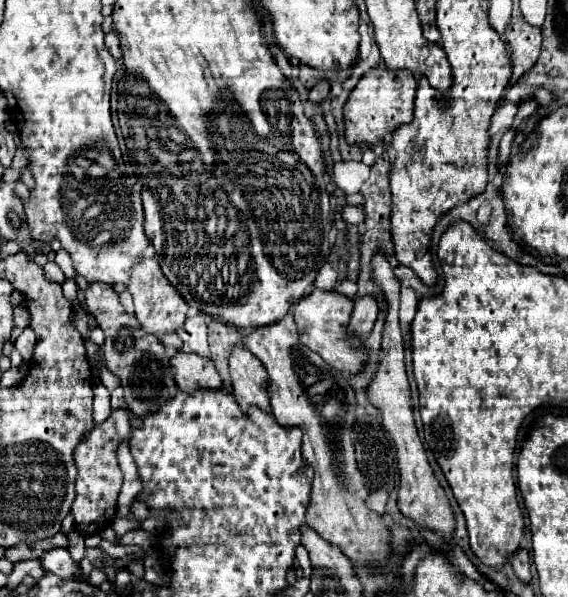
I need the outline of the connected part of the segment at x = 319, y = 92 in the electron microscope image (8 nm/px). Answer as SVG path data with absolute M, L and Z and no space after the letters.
M321 79L321 81L317 81L317 83L315 83L315 87L309 91L309 101L319 103L319 101L327 99L327 95L329 95L329 81Z

